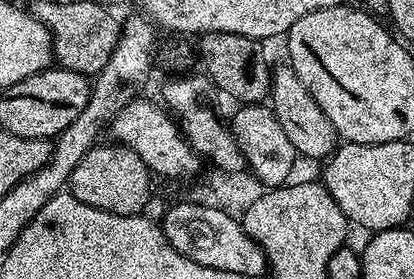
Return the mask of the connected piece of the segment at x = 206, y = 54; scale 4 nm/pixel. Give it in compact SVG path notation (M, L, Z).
M211 31L209 35L199 36L198 43L200 43L200 55L198 51L198 59L204 62L203 70L206 72L209 79L216 84L221 92L224 91L232 99L237 99L235 102L240 105L247 105L250 103L263 104L265 100L271 96L272 93L272 72L273 68L268 67L268 59L264 56L261 40L251 39L245 35L238 33L218 33Z

